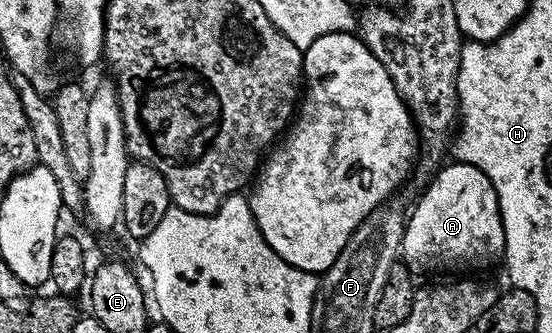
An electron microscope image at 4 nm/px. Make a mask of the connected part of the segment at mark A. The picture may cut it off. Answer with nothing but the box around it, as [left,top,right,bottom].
[400,162,504,272]

